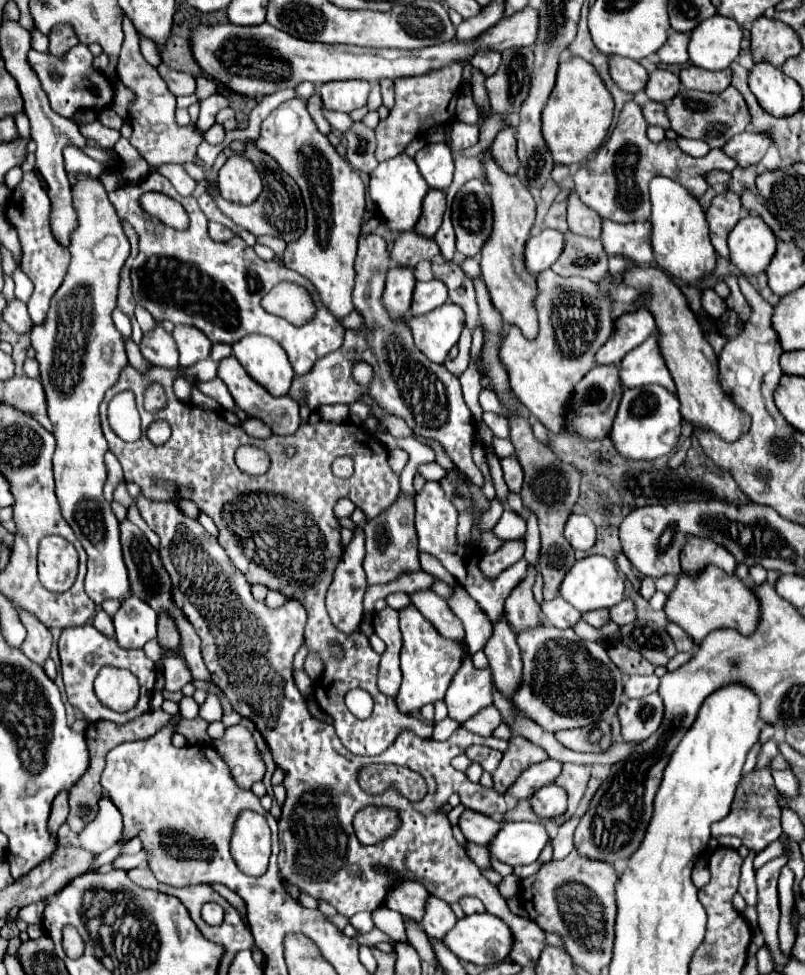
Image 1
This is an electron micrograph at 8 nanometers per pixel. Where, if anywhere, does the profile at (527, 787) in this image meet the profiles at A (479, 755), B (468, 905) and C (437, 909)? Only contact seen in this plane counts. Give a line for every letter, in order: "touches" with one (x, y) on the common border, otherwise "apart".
A: apart
B: apart
C: apart

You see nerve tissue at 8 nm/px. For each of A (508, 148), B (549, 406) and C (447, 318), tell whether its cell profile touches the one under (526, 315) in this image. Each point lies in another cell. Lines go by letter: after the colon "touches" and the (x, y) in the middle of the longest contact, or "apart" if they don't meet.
A: touches (499, 164)
B: touches (536, 316)
C: apart

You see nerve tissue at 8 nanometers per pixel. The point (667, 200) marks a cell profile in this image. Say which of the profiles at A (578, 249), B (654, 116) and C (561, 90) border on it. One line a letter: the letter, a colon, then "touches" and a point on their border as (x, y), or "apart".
A: apart
B: apart
C: apart

